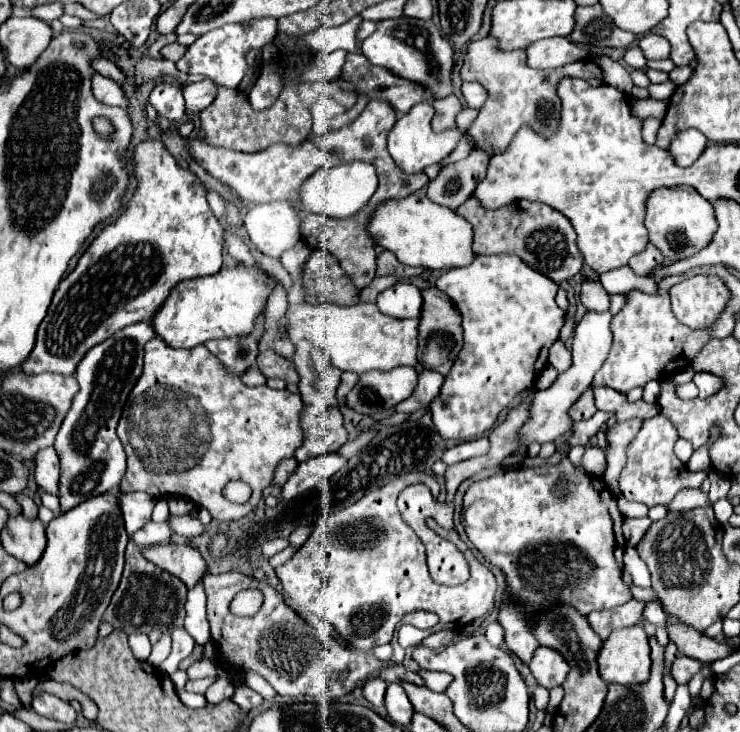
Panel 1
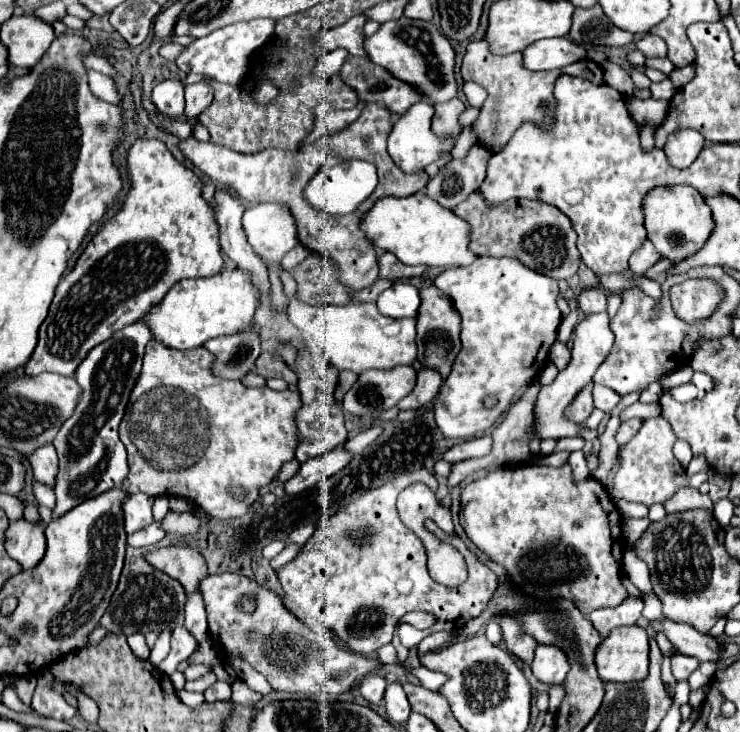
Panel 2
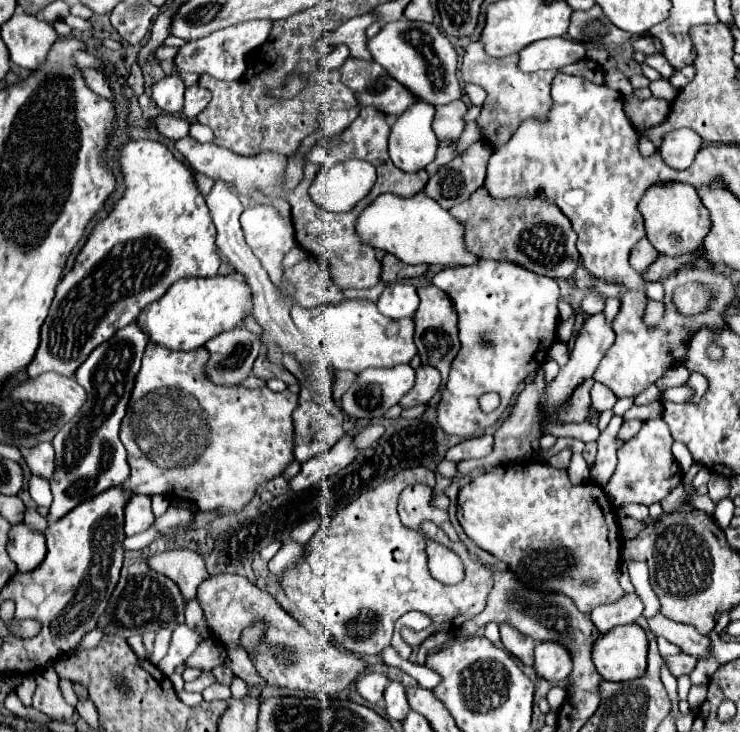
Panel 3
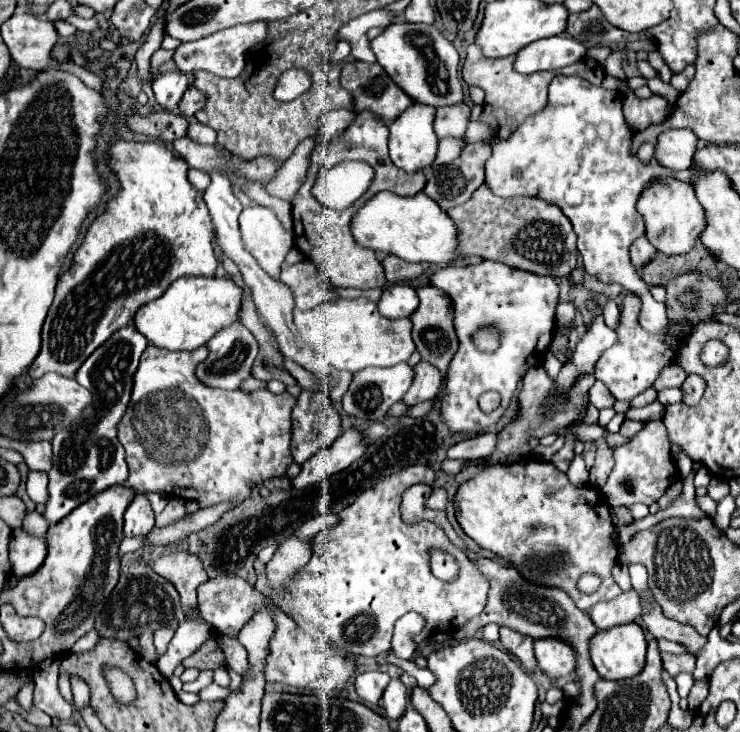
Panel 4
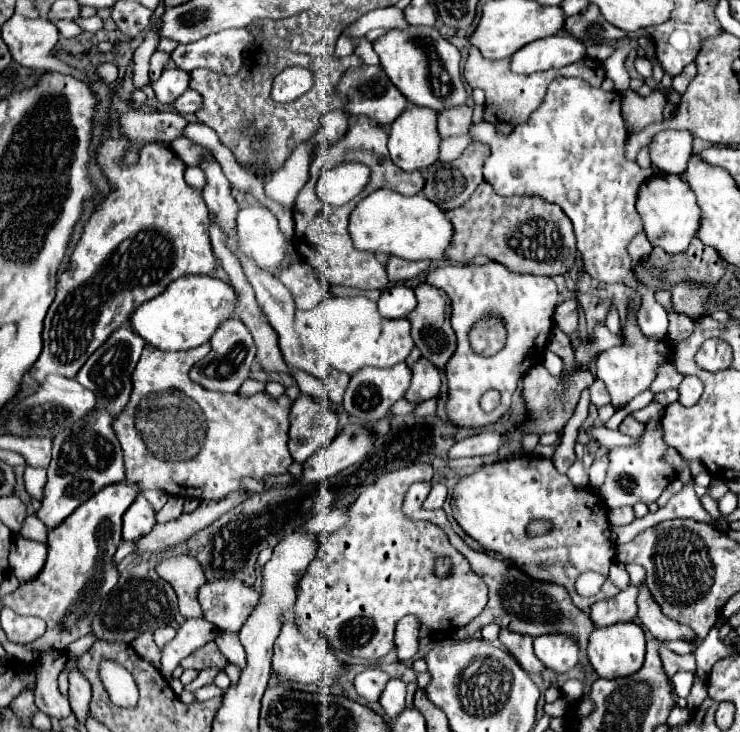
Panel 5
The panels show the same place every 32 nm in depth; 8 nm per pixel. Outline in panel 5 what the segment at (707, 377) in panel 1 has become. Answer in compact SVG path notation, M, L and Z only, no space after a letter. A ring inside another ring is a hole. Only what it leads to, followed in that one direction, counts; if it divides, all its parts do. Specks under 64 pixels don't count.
M686 376L684 382L678 386L678 392L680 392L680 404L684 406L692 406L700 400L702 396L702 382L696 378L696 376Z

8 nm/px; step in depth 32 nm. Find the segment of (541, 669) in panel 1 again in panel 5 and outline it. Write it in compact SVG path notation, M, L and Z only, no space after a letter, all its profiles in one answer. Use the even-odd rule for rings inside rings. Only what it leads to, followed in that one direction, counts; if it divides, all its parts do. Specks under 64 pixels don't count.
M538 636L534 654L554 674L566 674L578 664L578 644L570 636Z

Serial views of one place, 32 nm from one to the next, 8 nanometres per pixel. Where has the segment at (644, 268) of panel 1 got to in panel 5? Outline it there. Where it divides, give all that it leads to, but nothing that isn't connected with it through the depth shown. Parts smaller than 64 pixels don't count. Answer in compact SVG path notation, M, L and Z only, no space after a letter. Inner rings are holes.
M640 232L640 236L636 236L636 238L632 240L632 244L628 246L628 252L630 252L634 264L640 264L640 262L652 252L652 244L648 242L648 238L646 238L644 232Z

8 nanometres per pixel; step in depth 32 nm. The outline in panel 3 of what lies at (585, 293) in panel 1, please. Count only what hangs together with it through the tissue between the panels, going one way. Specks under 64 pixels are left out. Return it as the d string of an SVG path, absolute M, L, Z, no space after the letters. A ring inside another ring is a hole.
M590 292L588 296L582 298L582 304L580 304L582 312L586 314L596 314L596 312L604 312L604 298L598 294L598 292Z

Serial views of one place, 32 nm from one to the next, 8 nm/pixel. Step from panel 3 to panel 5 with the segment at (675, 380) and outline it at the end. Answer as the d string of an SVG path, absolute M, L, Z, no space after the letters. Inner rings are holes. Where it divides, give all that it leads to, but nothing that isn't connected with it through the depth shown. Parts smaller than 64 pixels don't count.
M668 362L664 364L664 368L660 368L660 372L656 374L656 380L652 382L652 392L658 394L662 390L668 390L668 388L678 388L680 382L684 380L684 376L680 376L680 372Z

